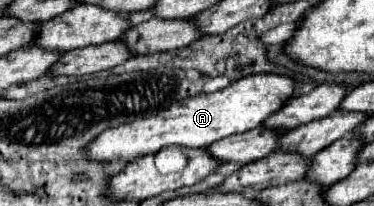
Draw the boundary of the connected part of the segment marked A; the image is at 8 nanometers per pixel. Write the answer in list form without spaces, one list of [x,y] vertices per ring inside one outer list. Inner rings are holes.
[[[272,73],[242,77],[216,93],[208,93],[208,95],[200,93],[200,95],[182,99],[178,103],[172,103],[170,107],[158,111],[152,117],[134,119],[130,123],[122,123],[120,127],[102,131],[84,147],[86,159],[98,161],[98,163],[112,163],[120,159],[120,161],[132,163],[144,155],[158,153],[166,145],[206,149],[210,143],[218,139],[260,127],[262,119],[270,117],[278,107],[282,107],[282,103],[286,103],[286,99],[290,99],[292,89],[294,89],[292,79],[272,75]]]

